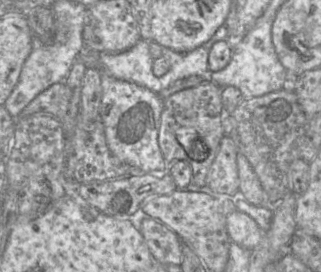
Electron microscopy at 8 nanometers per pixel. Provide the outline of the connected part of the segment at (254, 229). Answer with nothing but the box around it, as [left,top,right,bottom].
[227,209,265,251]

